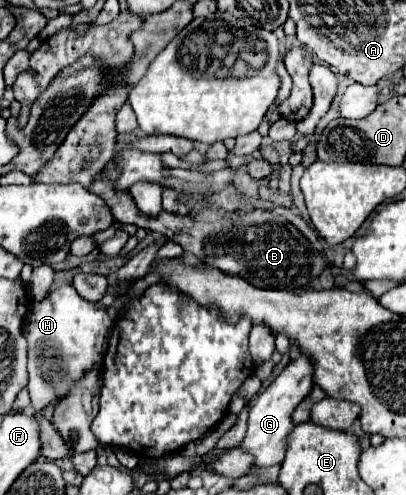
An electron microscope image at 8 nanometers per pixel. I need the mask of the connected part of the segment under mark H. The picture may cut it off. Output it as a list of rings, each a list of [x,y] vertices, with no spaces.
[[[61,285],[43,301],[31,305],[25,317],[25,339],[29,345],[27,389],[31,395],[31,405],[37,413],[59,403],[59,399],[69,393],[69,387],[73,383],[77,383],[89,369],[103,361],[109,341],[109,327],[111,319],[107,315],[107,309],[79,297],[73,285]]]

